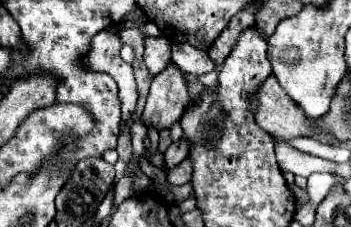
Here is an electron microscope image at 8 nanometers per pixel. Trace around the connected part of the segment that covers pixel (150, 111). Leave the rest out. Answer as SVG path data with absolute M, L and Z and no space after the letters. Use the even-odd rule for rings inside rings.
M170 61L168 67L152 81L142 121L154 129L172 127L172 123L184 115L190 101L184 73L174 61Z

